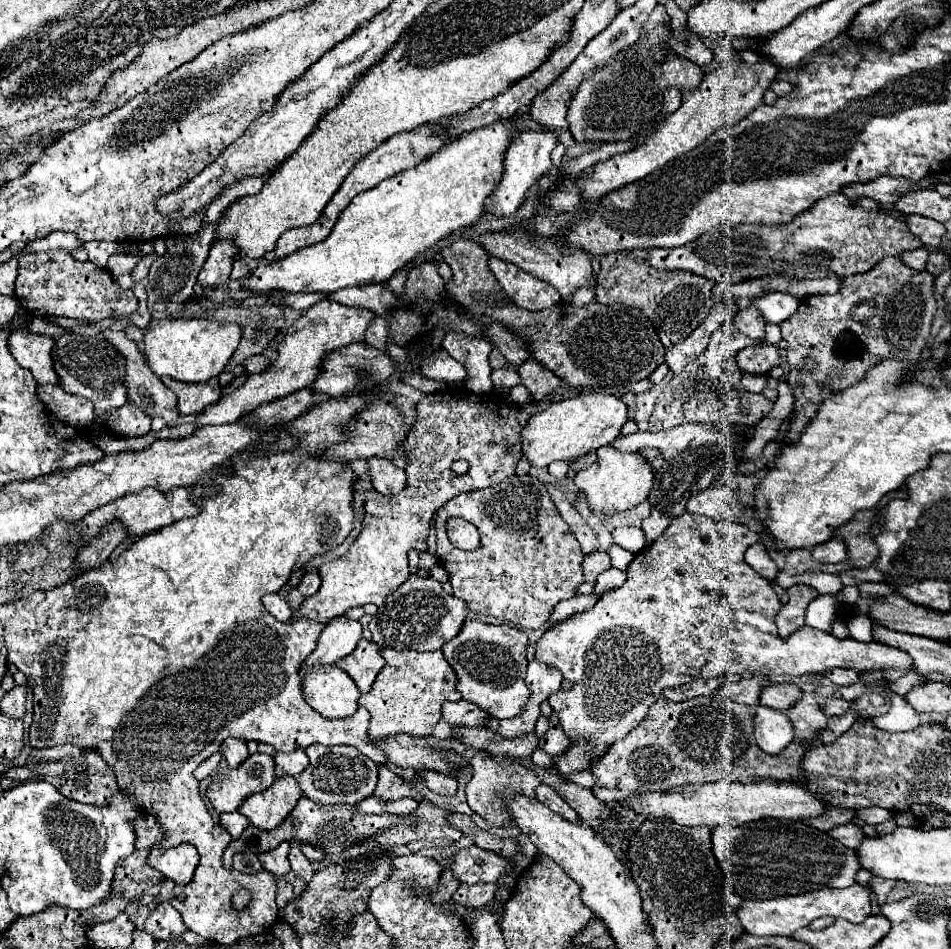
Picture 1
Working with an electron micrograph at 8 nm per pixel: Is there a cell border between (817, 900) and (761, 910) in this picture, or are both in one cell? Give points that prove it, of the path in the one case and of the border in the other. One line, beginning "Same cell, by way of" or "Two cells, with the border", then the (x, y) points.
Same cell, by way of (792, 904), (763, 908)

